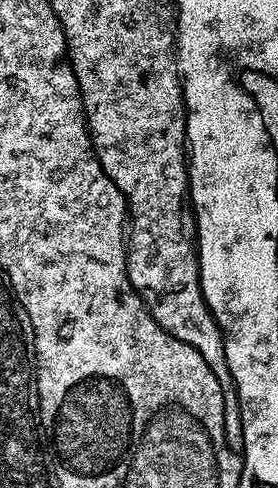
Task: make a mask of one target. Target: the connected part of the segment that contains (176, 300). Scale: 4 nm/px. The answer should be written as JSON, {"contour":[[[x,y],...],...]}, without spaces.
{"contour":[[[154,235],[154,239],[150,239],[150,247],[126,247],[126,275],[130,279],[130,286],[141,293],[146,310],[158,322],[160,329],[167,331],[172,338],[184,341],[184,345],[192,345],[192,349],[196,349],[196,353],[208,361],[212,373],[216,373],[224,393],[222,431],[226,435],[227,447],[237,448],[242,437],[242,410],[238,404],[238,392],[234,390],[234,378],[228,369],[226,340],[202,295],[198,241],[162,239],[162,235]]]}

